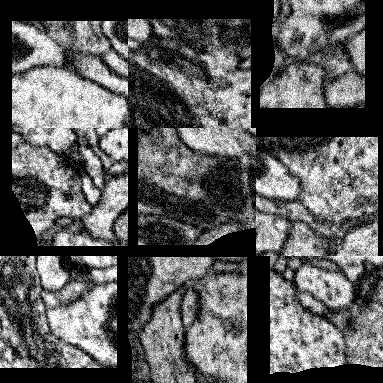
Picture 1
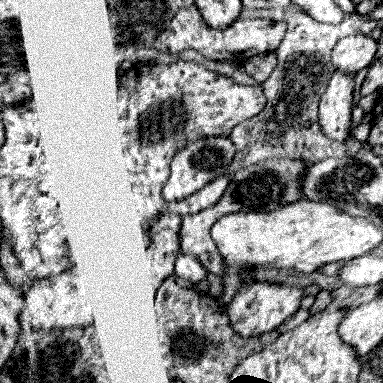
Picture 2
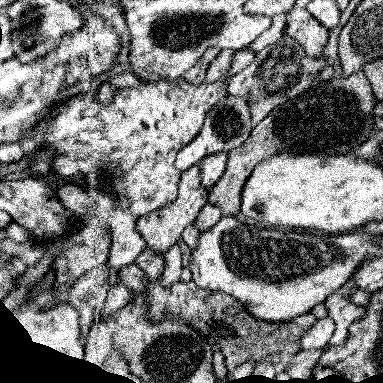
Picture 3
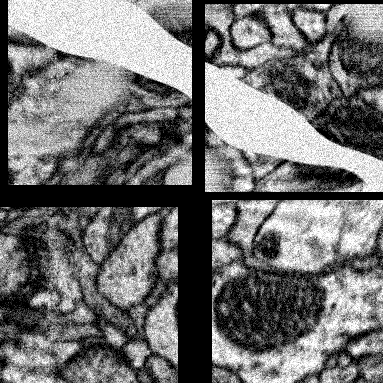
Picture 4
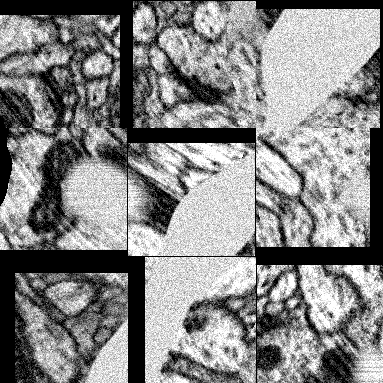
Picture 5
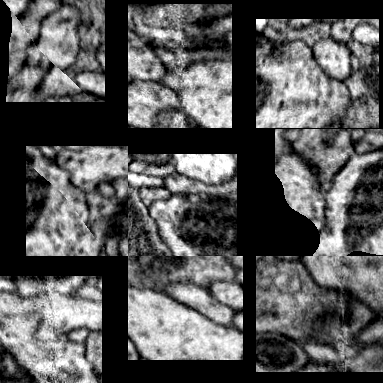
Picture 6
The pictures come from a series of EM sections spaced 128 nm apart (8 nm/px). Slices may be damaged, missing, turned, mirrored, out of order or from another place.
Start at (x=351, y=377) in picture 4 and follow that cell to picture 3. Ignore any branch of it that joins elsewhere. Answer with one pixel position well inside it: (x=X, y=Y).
(x=343, y=313)

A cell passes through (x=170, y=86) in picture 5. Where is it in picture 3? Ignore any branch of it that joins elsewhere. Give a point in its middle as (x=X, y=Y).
(x=218, y=68)

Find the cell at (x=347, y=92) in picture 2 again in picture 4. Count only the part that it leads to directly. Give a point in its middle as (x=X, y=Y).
(x=284, y=35)

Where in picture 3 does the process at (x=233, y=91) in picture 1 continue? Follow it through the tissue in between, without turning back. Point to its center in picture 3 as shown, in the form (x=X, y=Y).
(x=129, y=150)

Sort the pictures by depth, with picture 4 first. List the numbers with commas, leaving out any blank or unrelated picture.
4, 3, 5, 2, 1, 6

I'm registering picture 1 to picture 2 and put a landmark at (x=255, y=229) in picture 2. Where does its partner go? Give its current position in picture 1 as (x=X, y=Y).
(x=79, y=96)

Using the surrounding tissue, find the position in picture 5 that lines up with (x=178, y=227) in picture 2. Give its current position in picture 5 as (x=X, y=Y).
(x=298, y=231)

